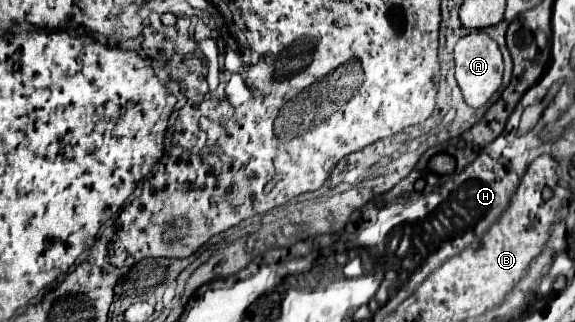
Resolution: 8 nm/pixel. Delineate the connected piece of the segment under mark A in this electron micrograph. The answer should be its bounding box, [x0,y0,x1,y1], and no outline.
[455,32,503,108]

